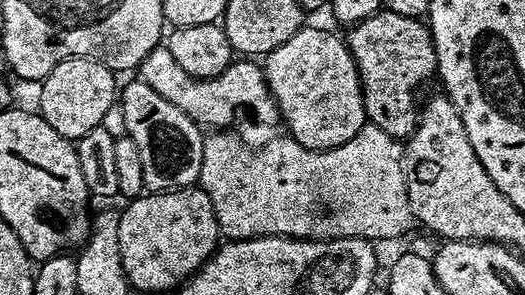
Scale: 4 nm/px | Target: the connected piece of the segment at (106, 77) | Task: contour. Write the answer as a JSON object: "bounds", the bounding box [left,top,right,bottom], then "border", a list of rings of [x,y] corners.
{"bounds":[40,57,119,139],"border":[[[68,57],[60,61],[40,82],[41,116],[51,123],[51,127],[55,127],[55,131],[59,131],[59,135],[70,139],[87,135],[87,131],[100,125],[103,115],[107,115],[107,109],[115,104],[119,81],[117,85],[113,77],[116,77],[114,70],[90,57]]]}

